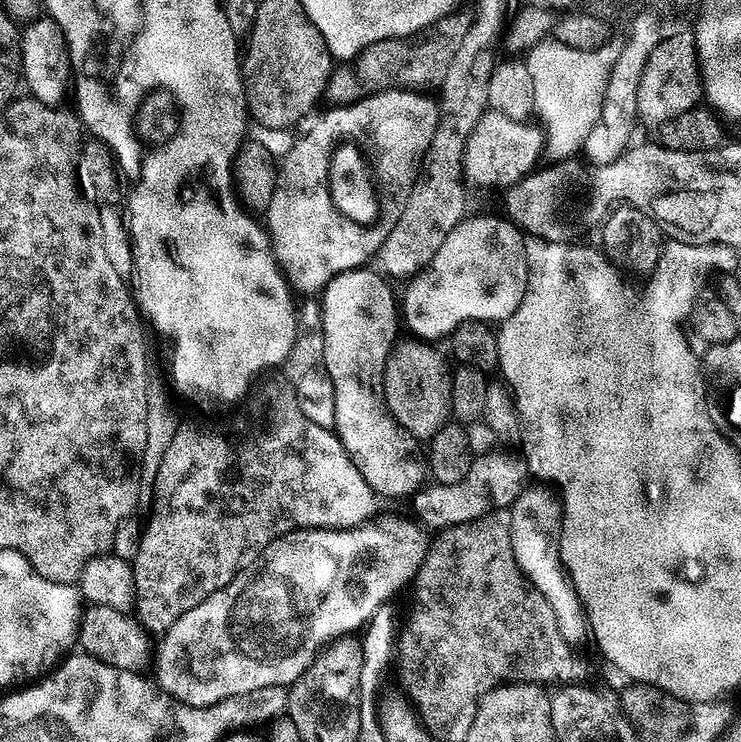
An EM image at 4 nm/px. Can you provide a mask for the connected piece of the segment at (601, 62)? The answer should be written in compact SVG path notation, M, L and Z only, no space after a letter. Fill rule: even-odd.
M562 45L552 48L552 64L560 68L532 68L531 81L534 83L535 115L540 115L546 141L546 156L552 162L568 162L572 155L579 153L586 142L586 136L598 122L602 110L603 91L606 90L608 75L616 60L615 51L583 52Z

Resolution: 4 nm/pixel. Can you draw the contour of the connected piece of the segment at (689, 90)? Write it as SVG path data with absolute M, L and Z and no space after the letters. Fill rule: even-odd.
M691 31L677 34L674 38L658 43L646 58L638 82L637 117L641 125L655 126L674 118L677 114L686 114L686 110L697 107L702 100L700 82L700 64L696 60L696 37Z

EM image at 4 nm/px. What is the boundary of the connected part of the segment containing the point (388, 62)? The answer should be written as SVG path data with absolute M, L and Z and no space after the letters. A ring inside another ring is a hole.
M464 11L452 12L413 36L399 36L366 46L366 50L359 52L355 60L333 71L328 79L327 99L332 99L333 105L343 106L364 96L375 96L377 92L389 92L392 88L419 93L439 89L446 78L446 70L450 70L450 62L454 62L454 54L458 54L466 39L466 30L470 30L472 25L473 13Z

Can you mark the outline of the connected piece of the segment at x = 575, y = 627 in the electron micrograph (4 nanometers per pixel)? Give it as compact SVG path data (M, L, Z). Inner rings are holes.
M535 483L526 487L510 508L511 546L528 581L549 603L562 638L573 646L579 646L591 633L587 611L569 572L561 559L561 523L564 521L563 499L553 487Z

